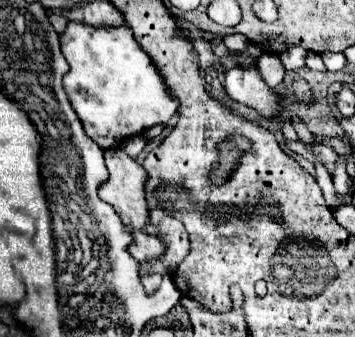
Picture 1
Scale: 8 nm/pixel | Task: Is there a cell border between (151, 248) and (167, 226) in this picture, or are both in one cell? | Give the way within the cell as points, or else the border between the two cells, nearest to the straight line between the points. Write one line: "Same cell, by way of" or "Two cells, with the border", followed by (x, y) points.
Two cells, with the border (140, 262), (155, 260), (155, 258), (159, 258), (165, 252), (165, 244), (163, 244), (163, 240), (158, 239), (158, 236)

